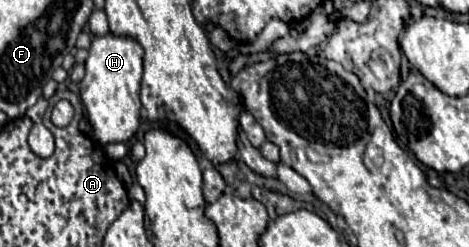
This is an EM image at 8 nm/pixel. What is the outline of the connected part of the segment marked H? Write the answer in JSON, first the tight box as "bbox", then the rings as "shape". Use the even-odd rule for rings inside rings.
{"bbox":[81,37,143,145],"shape":[[[93,37],[89,57],[85,61],[85,77],[81,81],[81,101],[93,129],[93,139],[101,145],[125,143],[139,129],[139,89],[143,77],[143,47],[131,37]]]}

